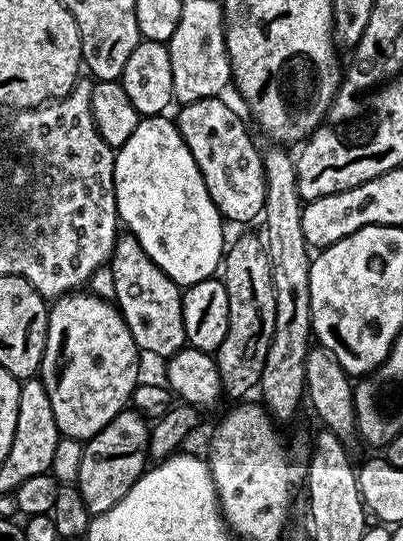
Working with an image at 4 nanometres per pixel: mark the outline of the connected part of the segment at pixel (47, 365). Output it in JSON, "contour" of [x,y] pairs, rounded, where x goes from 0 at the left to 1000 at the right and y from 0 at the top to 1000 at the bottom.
{"contour":[[[181,538],[156,549],[136,551],[127,558],[119,573],[119,617],[114,619],[114,641],[109,643],[109,662],[99,673],[94,691],[97,702],[109,706],[114,723],[124,730],[124,752],[132,754],[134,774],[139,786],[149,791],[151,802],[174,808],[194,817],[216,819],[226,808],[243,804],[243,797],[253,797],[253,789],[263,789],[263,782],[273,782],[273,774],[283,774],[308,754],[325,743],[328,726],[337,721],[347,697],[347,660],[350,647],[337,643],[333,634],[333,619],[323,619],[318,599],[308,595],[308,582],[298,577],[285,562],[275,564],[268,556],[256,556],[248,549],[226,549],[223,543],[208,542],[218,538]]]}

